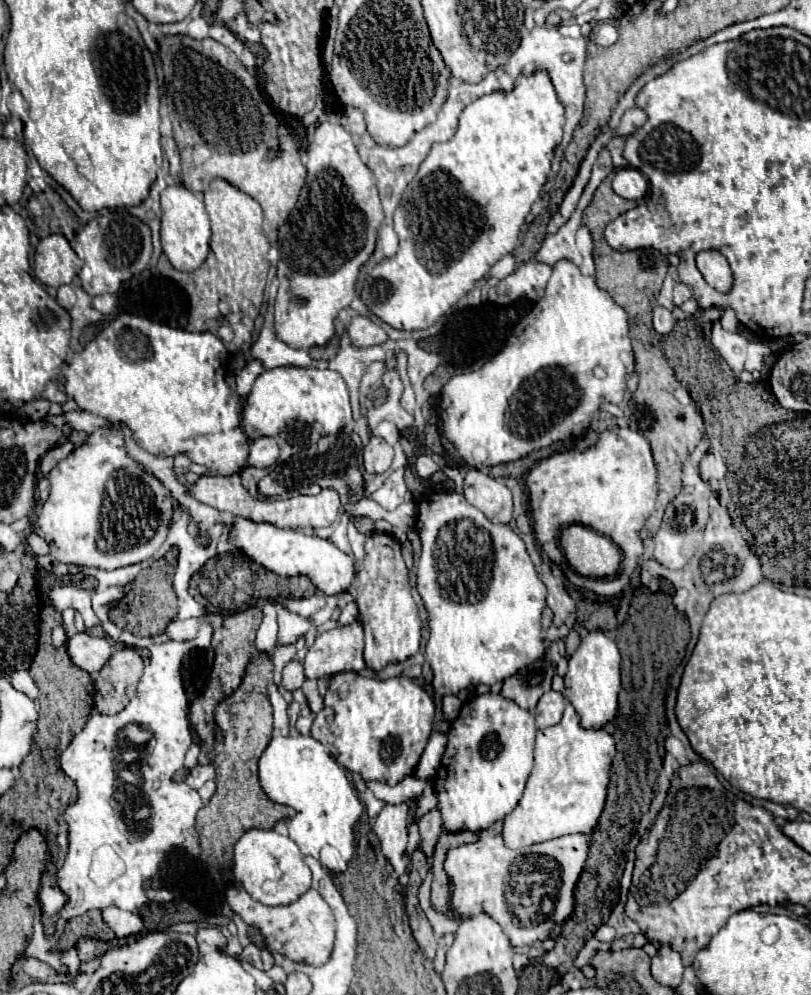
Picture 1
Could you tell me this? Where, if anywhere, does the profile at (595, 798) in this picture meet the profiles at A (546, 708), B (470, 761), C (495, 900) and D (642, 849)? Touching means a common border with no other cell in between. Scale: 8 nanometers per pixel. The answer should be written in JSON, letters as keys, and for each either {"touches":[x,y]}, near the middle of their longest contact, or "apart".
{"A":{"touches":[557,722]},"B":{"touches":[527,778]},"C":{"touches":[564,835]},"D":"apart"}

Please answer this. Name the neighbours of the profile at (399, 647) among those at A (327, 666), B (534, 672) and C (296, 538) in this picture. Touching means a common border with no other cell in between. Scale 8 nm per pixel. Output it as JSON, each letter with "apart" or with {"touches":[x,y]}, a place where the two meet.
{"A":{"touches":[364,642]},"B":"apart","C":{"touches":[354,576]}}

